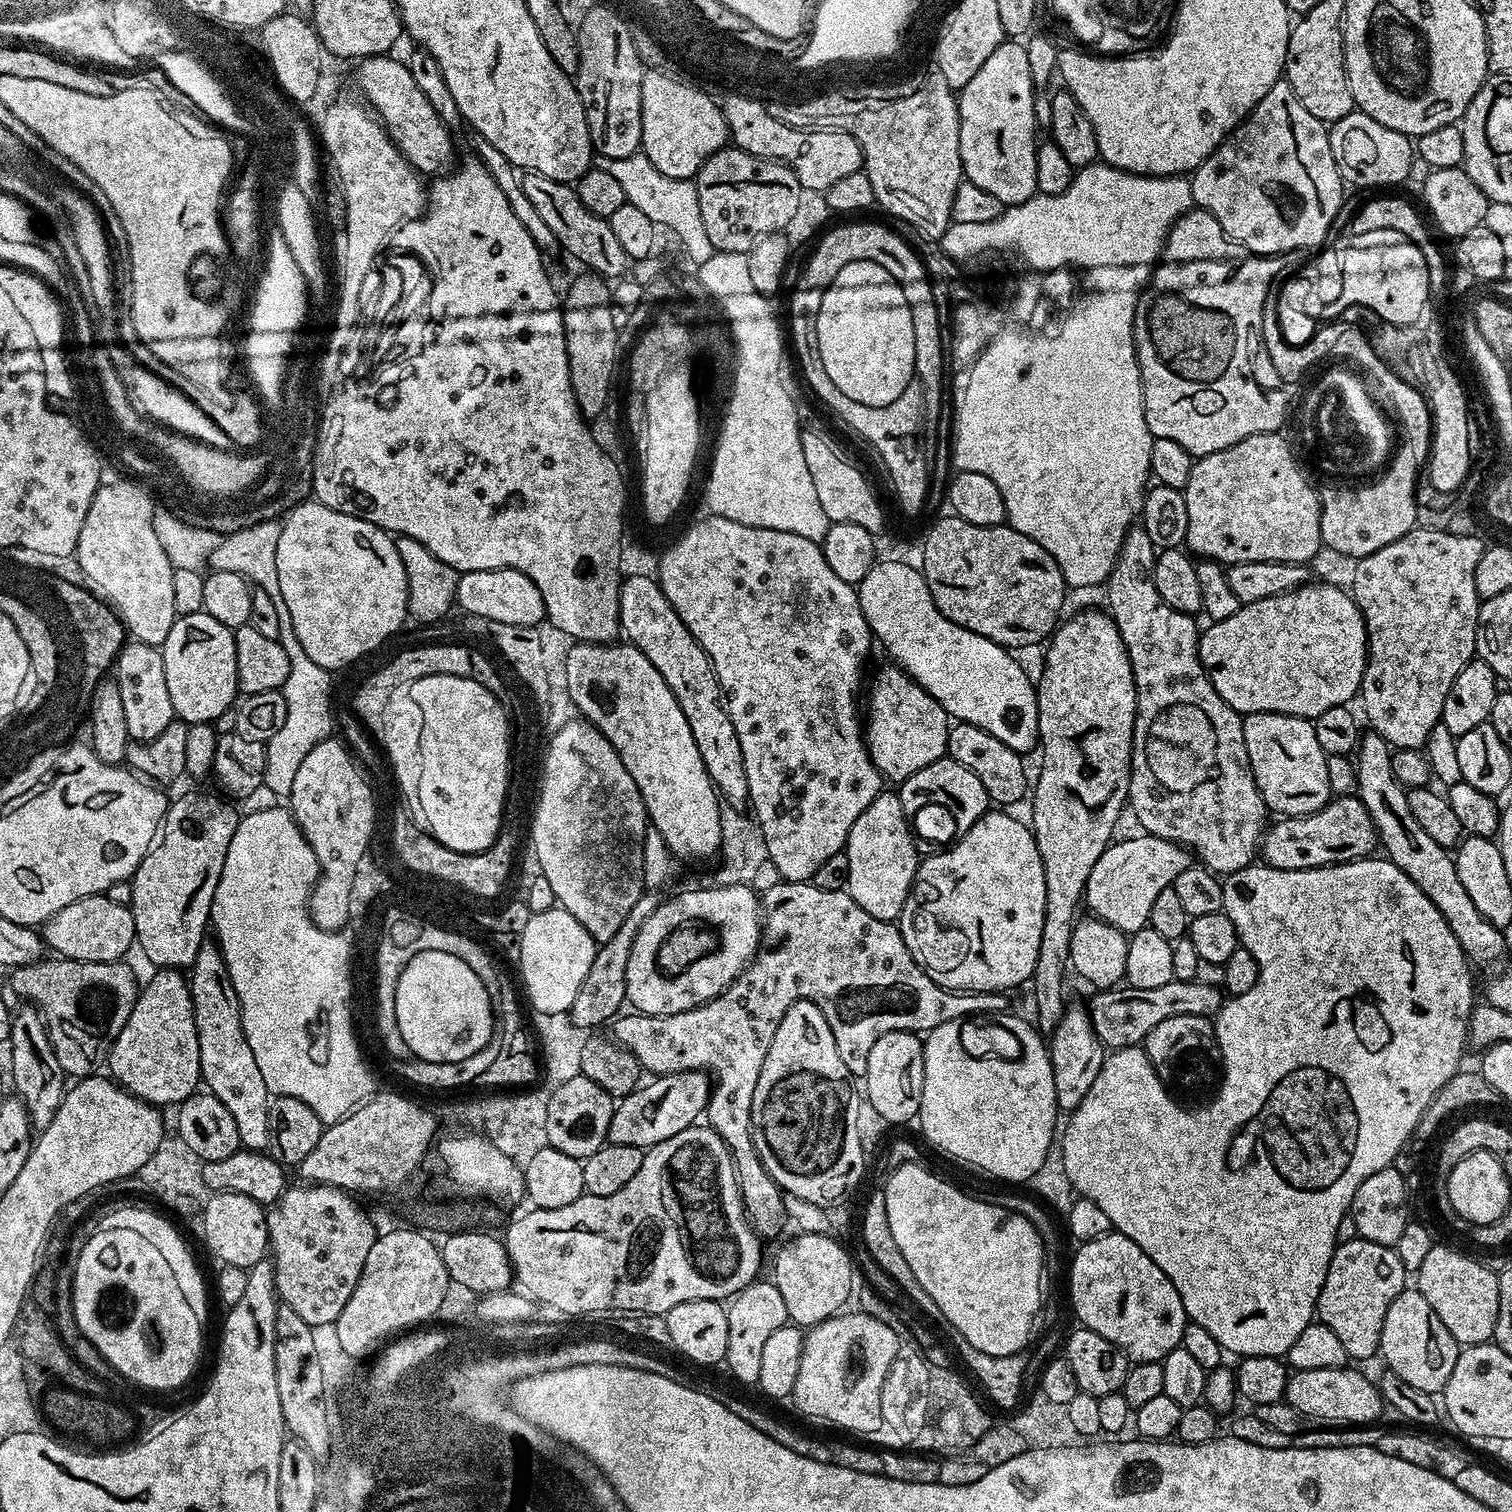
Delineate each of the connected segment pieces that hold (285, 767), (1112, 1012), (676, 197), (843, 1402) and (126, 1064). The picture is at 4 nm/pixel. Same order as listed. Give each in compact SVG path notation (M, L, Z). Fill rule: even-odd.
M286 600L272 601L277 610L278 642L286 651L290 661L290 672L280 691L286 698L286 721L278 734L268 740L266 747L267 764L265 766L264 784L281 797L287 797L293 788L294 777L302 766L302 761L318 742L327 739L332 730L332 678L331 671L318 666L302 647L294 632L293 619L286 607Z
M1172 979L1166 986L1154 990L1138 990L1127 986L1117 986L1111 990L1096 990L1091 994L1092 1001L1086 1004L1088 1018L1092 1021L1094 1034L1108 1050L1132 1050L1143 1045L1146 1034L1166 1018L1174 1014L1198 1014L1215 1017L1226 999L1225 993L1212 984L1203 984L1203 979L1190 981Z
M642 152L636 153L624 159L606 159L599 157L596 166L604 169L608 174L613 174L622 183L625 199L632 205L637 206L638 210L644 211L646 216L654 221L656 225L672 230L679 238L687 258L694 266L699 266L702 262L712 258L715 248L707 237L706 226L702 221L702 210L698 207L698 192L692 180L667 178L661 171L655 170L654 164L644 156Z
M861 1310L847 1312L807 1329L790 1404L812 1420L825 1420L848 1432L876 1432L885 1427L877 1390L883 1386L885 1374L890 1370L902 1340L894 1329L878 1318ZM859 1364L868 1364L869 1370L876 1372L872 1376L873 1388L867 1388L862 1377L851 1376Z
M162 968L153 973L139 989L134 1010L110 1050L106 1068L111 1079L139 1100L179 1106L196 1095L202 1084L192 990L183 971Z

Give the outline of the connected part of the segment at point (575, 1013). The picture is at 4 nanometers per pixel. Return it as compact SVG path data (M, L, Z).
M645 891L638 898L638 902L634 902L634 906L630 906L630 914L626 914L626 922L622 922L622 926L618 926L618 930L607 942L597 947L596 957L590 966L590 974L586 974L586 978L578 990L578 998L574 998L570 1009L570 1020L576 1028L580 1030L596 1028L603 1020L611 1021L623 1009L620 1007L625 1007L626 962L630 958L630 950L634 946L636 932L642 928L642 922L646 922L646 918L661 902L662 896L659 891Z

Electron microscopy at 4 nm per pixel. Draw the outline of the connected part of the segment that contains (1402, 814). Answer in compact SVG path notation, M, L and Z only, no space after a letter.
M1368 730L1361 735L1358 747L1354 753L1356 759L1356 788L1355 795L1360 797L1360 801L1366 806L1370 818L1376 827L1376 835L1382 848L1385 848L1387 859L1392 861L1434 906L1438 906L1438 914L1446 918L1446 926L1454 930L1454 938L1462 946L1462 950L1467 954L1469 961L1476 964L1492 964L1495 960L1503 961L1504 956L1504 936L1505 933L1499 928L1495 928L1491 922L1474 906L1470 899L1470 894L1466 894L1466 889L1462 887L1462 882L1458 879L1455 859L1450 855L1449 849L1438 846L1438 842L1433 842L1426 835L1426 830L1422 830L1422 825L1414 818L1414 813L1410 810L1408 793L1394 778L1394 766L1392 765L1392 745L1382 738L1382 734Z

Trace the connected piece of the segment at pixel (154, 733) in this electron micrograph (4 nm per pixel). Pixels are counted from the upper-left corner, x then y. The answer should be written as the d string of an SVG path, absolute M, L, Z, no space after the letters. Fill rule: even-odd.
M132 638L117 653L114 679L122 693L122 711L126 713L126 730L129 741L147 742L158 738L174 718L170 690L166 690L166 662L157 645Z

